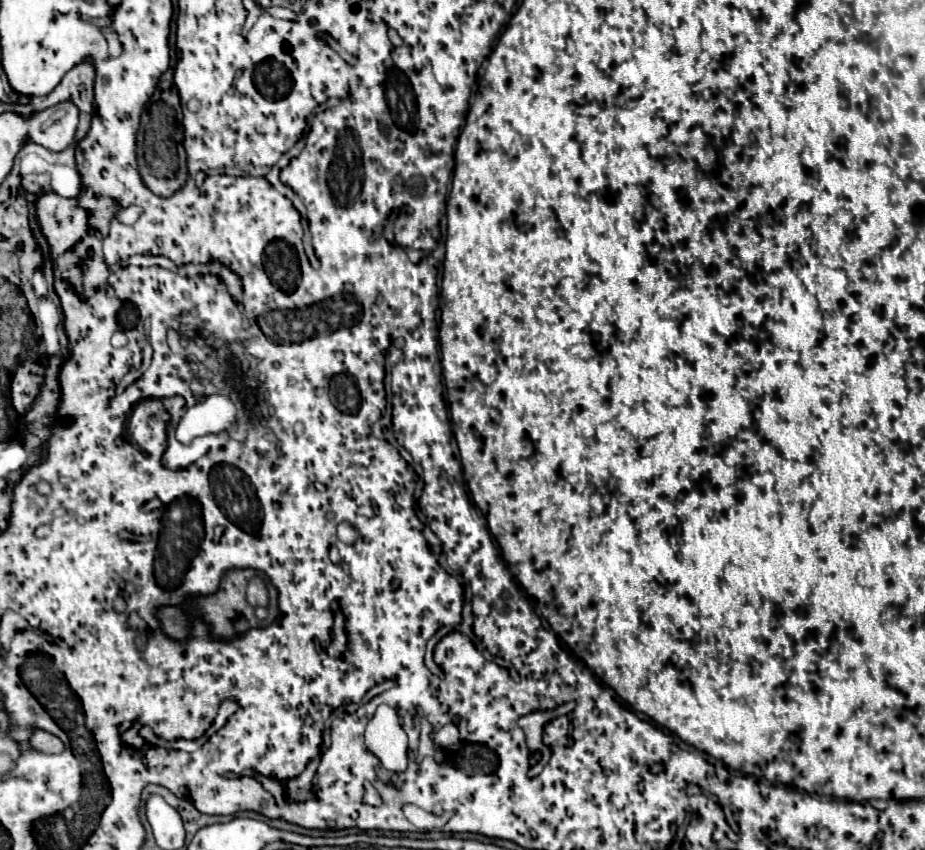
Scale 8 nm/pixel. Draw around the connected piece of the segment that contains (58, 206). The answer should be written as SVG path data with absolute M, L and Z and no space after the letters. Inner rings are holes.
M44 194L38 198L36 202L36 208L38 208L38 222L40 222L40 228L42 232L50 238L50 236L60 236L60 252L66 252L66 250L72 250L74 244L78 244L80 240L84 240L88 236L88 232L94 232L90 226L88 226L88 212L78 206L78 200L76 198L62 198L58 194Z

